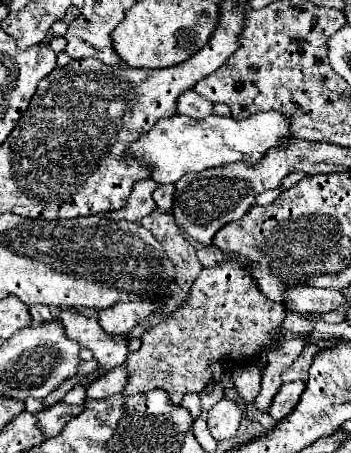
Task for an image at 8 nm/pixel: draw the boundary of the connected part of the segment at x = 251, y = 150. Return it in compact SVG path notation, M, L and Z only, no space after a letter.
M260 112L246 120L234 120L230 116L206 116L204 120L192 120L190 116L170 116L154 124L154 128L128 146L126 154L148 164L152 178L160 184L174 184L188 172L200 172L206 168L224 166L230 162L256 164L264 152L278 146L290 136L288 118L280 112Z

